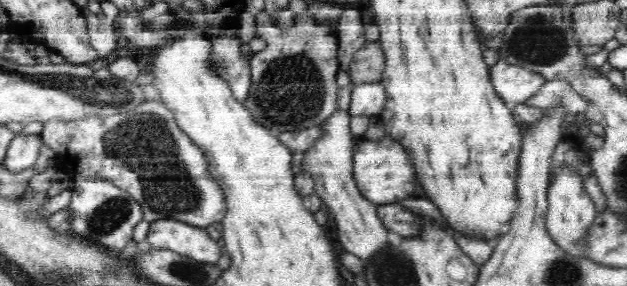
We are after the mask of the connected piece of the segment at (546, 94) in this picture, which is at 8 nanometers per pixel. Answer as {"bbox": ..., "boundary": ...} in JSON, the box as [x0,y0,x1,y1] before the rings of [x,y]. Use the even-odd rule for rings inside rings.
{"bbox":[525,81,589,115],"boundary":[[[547,81],[541,86],[535,97],[525,102],[526,108],[541,108],[542,110],[551,110],[555,106],[564,106],[571,115],[583,115],[589,108],[589,103],[579,97],[569,83],[565,81]]]}

